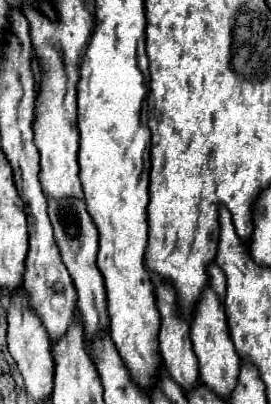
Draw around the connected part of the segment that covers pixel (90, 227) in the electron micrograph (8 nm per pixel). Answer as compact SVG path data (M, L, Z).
M48 198L48 214L54 228L54 238L62 254L62 262L68 268L76 292L78 292L78 310L80 318L84 322L86 338L90 334L94 336L98 330L104 330L108 326L108 310L106 310L106 288L104 288L104 276L100 274L96 266L96 254L98 254L98 230L92 222L92 216L86 210L86 202L80 198Z

